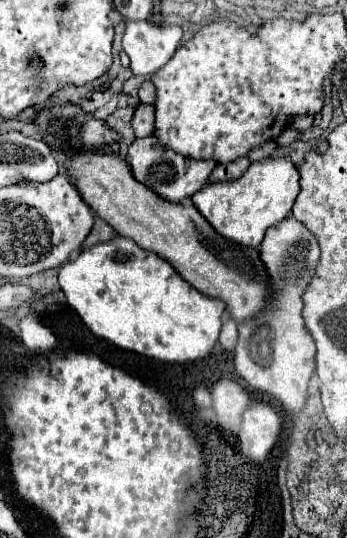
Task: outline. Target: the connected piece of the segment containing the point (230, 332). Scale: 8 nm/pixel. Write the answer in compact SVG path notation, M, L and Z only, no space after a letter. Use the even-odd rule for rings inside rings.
M228 320L226 324L222 324L222 332L220 332L220 344L224 350L232 352L234 346L238 342L238 328L236 328L236 322L234 320Z

